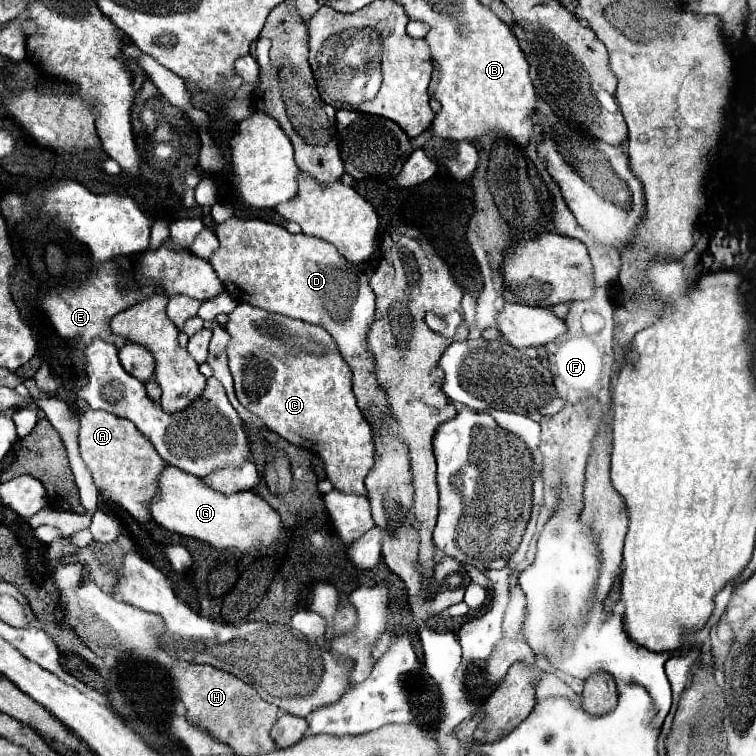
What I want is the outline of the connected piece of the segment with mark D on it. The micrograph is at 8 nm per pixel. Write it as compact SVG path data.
M229 218L217 224L215 234L221 246L209 262L225 284L225 290L237 302L323 326L335 338L343 360L351 366L353 392L375 436L375 466L367 474L365 486L373 518L377 526L383 526L389 534L383 540L383 560L405 582L409 594L417 594L421 574L417 572L417 532L409 524L413 504L411 466L407 446L395 436L397 424L387 408L385 392L377 384L373 356L367 352L367 330L375 320L375 294L369 288L369 278L359 266L347 262L327 240L291 234L279 224Z

